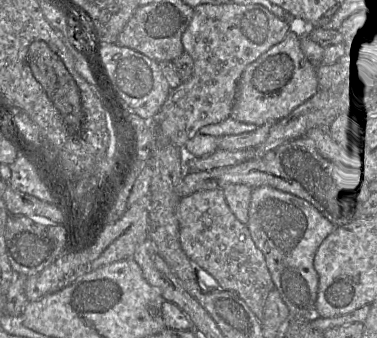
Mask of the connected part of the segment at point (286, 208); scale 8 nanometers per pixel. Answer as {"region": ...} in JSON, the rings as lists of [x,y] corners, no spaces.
{"region":[[[270,186],[253,188],[246,225],[253,242],[264,255],[274,286],[289,308],[291,315],[294,318],[304,318],[308,321],[319,318],[316,307],[319,277],[314,268],[314,257],[320,244],[336,226],[310,202]]]}

